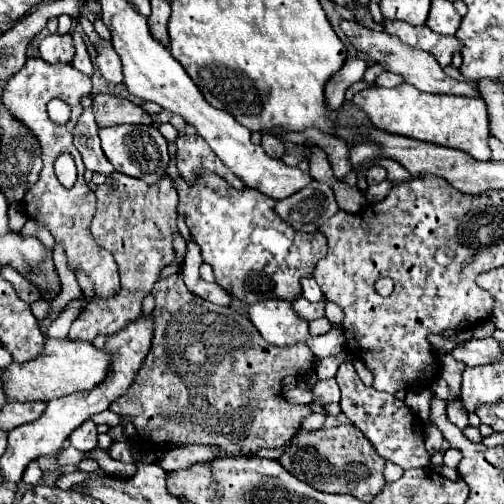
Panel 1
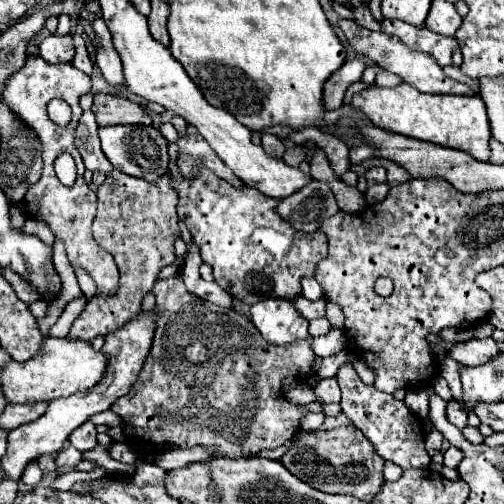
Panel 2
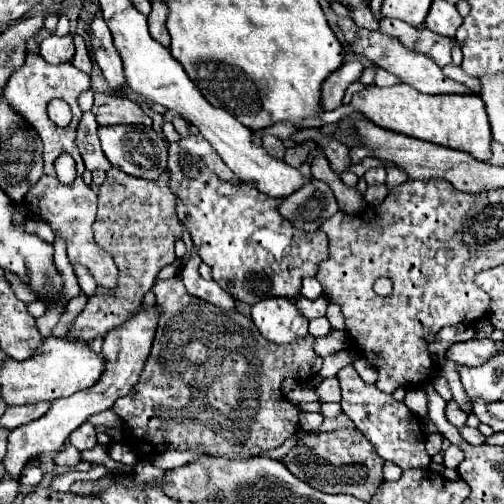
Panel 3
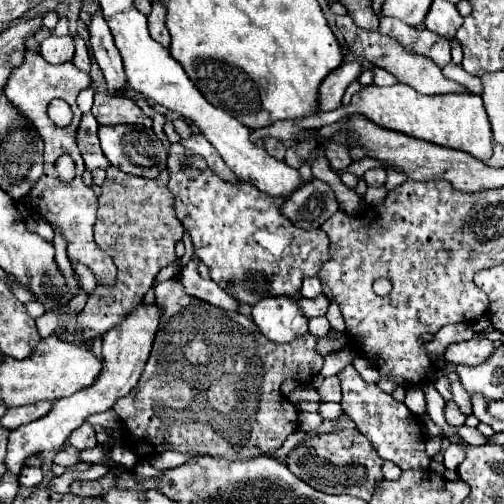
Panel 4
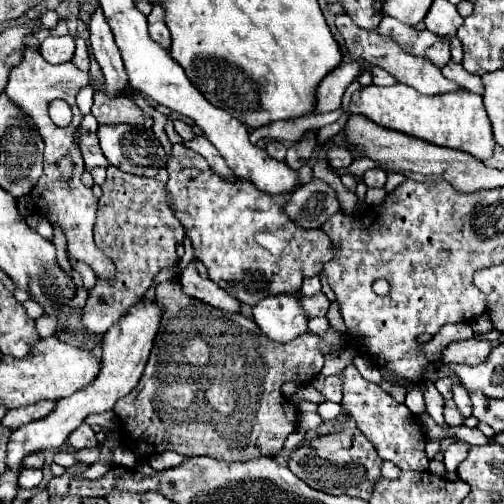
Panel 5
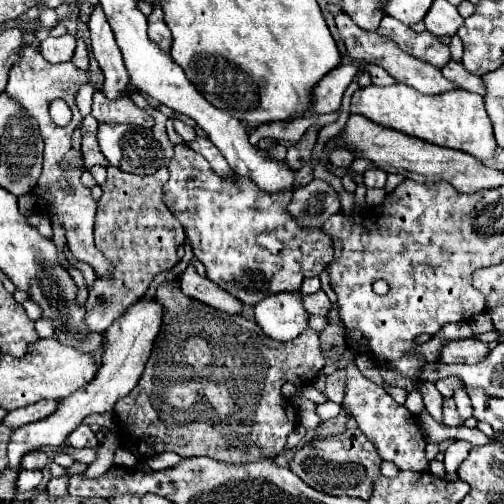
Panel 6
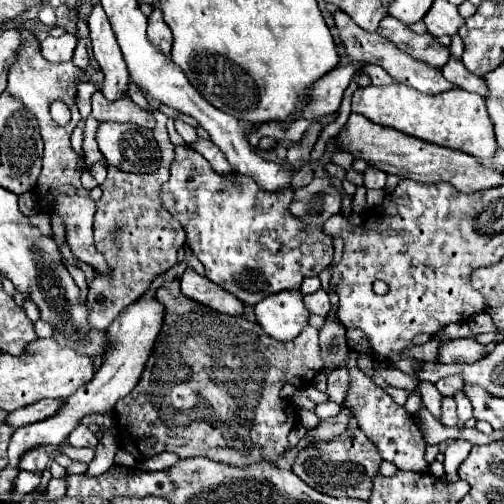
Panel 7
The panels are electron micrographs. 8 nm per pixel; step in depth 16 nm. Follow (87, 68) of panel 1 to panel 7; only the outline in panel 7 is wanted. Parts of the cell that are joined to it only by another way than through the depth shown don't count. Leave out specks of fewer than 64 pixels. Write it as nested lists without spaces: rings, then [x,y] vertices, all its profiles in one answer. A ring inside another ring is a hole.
[[[78,40],[78,46],[76,46],[74,51],[74,58],[72,58],[72,62],[78,66],[78,68],[86,68],[89,64],[89,55],[87,51],[86,44],[82,42],[82,40]]]

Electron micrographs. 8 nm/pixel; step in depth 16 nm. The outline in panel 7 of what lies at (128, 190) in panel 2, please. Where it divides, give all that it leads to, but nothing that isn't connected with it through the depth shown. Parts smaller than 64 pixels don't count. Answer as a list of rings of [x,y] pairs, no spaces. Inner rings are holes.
[[[152,112],[156,116],[156,128],[154,128],[154,138],[158,142],[158,148],[162,150],[162,162],[158,172],[152,174],[126,174],[114,166],[108,168],[108,178],[100,184],[102,188],[102,198],[96,202],[96,216],[94,216],[94,244],[96,250],[108,260],[108,272],[112,274],[100,274],[94,270],[94,278],[90,282],[90,292],[88,292],[88,308],[90,308],[90,316],[88,316],[88,324],[92,328],[98,330],[106,330],[110,326],[110,322],[132,302],[136,302],[148,288],[150,282],[166,272],[168,268],[172,268],[176,264],[176,252],[184,246],[186,242],[186,234],[184,228],[180,226],[180,222],[162,206],[160,202],[160,188],[162,184],[168,180],[168,170],[172,164],[172,156],[174,156],[174,144],[168,138],[166,132],[166,120],[168,116],[164,116],[162,112]]]

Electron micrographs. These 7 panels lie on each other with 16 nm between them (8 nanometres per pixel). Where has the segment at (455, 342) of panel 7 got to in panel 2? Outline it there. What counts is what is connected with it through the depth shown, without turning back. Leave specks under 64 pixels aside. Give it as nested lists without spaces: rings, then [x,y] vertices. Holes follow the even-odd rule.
[[[484,338],[484,340],[468,340],[468,342],[460,342],[454,344],[446,356],[450,356],[452,360],[464,364],[464,366],[480,366],[486,364],[488,360],[492,360],[492,356],[498,356],[500,350],[496,346],[496,342],[492,338]]]

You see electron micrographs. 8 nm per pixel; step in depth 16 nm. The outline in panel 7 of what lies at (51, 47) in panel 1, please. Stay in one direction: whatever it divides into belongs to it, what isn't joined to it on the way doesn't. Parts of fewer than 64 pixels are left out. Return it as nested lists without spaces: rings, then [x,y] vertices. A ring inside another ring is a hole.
[[[64,34],[60,38],[48,36],[42,40],[42,56],[50,62],[67,62],[72,60],[76,48],[76,36]]]

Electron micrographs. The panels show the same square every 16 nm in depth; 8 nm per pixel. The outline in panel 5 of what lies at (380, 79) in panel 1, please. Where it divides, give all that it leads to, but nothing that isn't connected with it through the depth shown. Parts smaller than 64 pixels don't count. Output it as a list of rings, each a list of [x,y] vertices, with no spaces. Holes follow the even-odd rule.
[[[368,66],[366,70],[372,74],[372,84],[376,84],[376,86],[392,86],[392,84],[396,84],[396,78],[390,76],[390,74],[388,74],[384,68],[380,68],[380,66]]]

